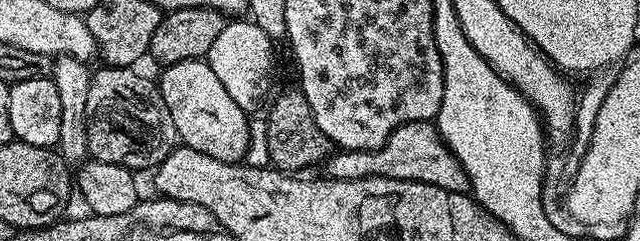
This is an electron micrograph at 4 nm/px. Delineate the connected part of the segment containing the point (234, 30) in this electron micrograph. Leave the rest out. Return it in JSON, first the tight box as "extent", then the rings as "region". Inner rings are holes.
{"extent":[207,20,274,112],"region":[[[233,20],[226,23],[218,38],[213,42],[207,61],[217,80],[225,86],[229,96],[242,110],[253,112],[266,96],[273,76],[274,41],[250,20]]]}

